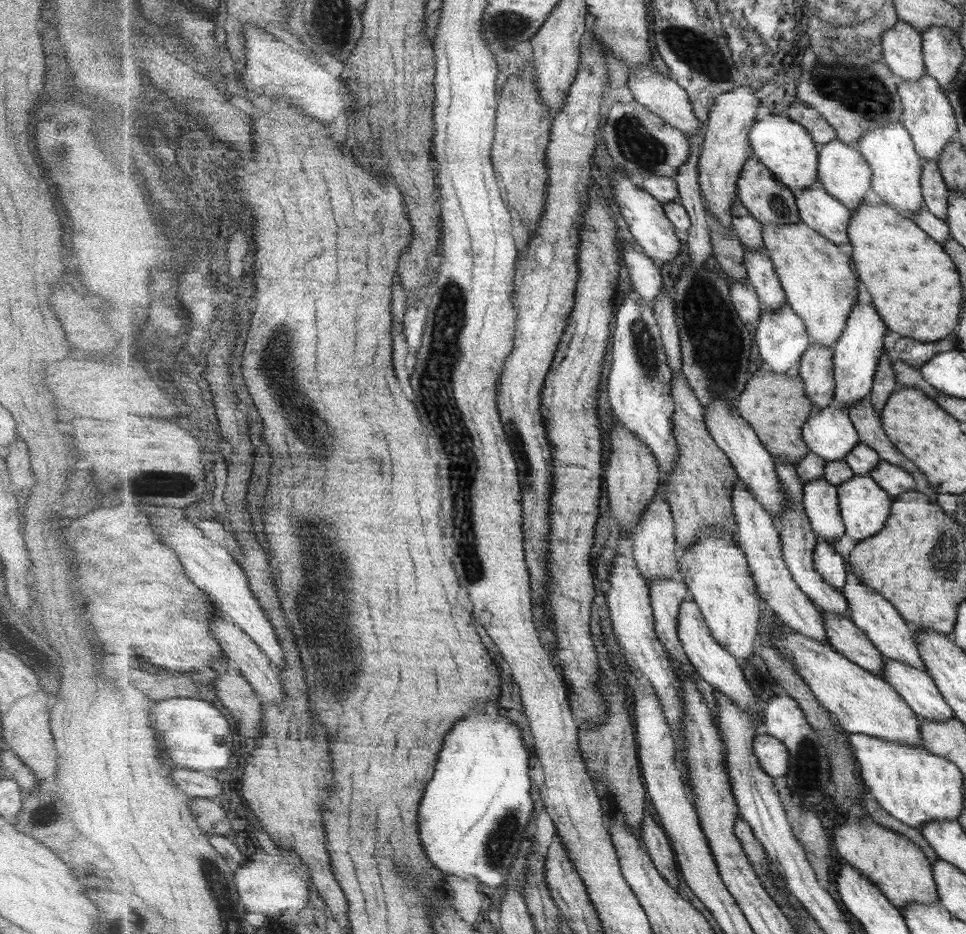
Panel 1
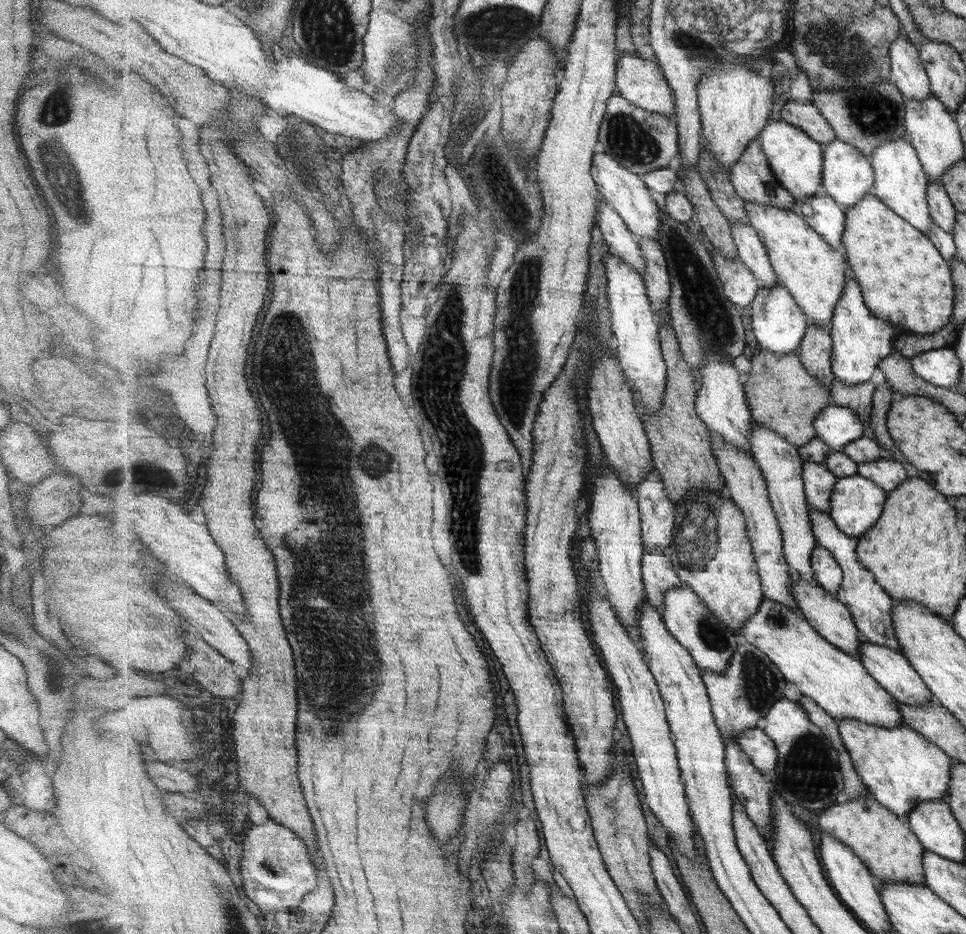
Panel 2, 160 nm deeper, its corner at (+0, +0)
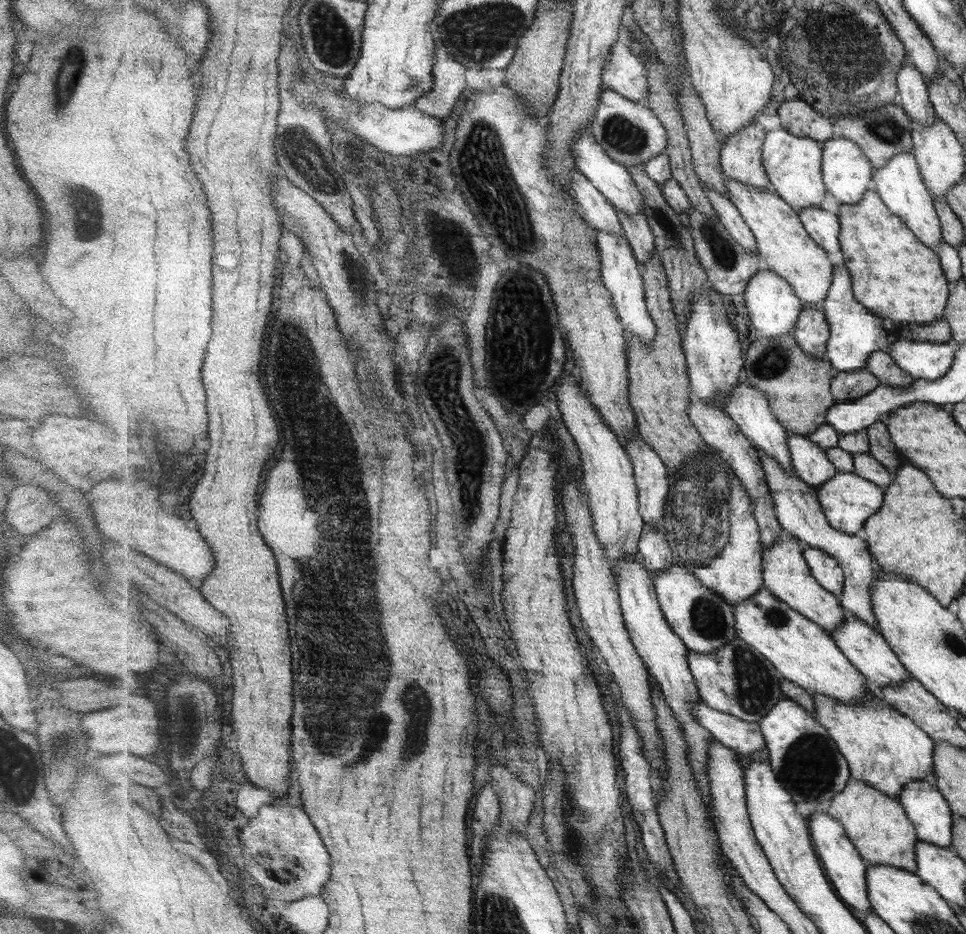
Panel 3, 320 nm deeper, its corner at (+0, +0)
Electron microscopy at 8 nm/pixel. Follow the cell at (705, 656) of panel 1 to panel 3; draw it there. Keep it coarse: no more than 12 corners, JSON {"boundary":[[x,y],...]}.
{"boundary":[[683,565],[654,576],[662,612],[689,649],[737,636],[732,604]]}

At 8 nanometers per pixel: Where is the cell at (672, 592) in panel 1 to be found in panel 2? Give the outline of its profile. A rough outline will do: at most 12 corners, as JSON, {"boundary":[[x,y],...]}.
{"boundary":[[663,550],[642,558],[647,598],[663,614],[665,593],[683,585]]}

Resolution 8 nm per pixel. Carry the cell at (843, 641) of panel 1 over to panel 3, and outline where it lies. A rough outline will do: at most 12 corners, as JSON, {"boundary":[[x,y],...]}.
{"boundary":[[795,537],[764,550],[763,586],[831,633],[840,598],[812,575]]}

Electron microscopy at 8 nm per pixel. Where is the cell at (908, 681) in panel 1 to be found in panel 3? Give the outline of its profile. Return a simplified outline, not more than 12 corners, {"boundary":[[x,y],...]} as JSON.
{"boundary":[[847,613],[831,634],[877,690],[911,677],[882,633]]}

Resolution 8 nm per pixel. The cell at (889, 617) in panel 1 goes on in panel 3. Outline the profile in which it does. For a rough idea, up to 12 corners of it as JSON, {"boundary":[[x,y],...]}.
{"boundary":[[757,449],[779,523],[839,561],[847,613],[878,630],[867,541],[833,528],[818,490]]}

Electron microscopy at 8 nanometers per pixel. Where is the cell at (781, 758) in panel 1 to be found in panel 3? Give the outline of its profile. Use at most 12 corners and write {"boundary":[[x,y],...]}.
{"boundary":[[694,706],[694,716],[715,741],[738,752],[744,769],[767,751],[759,723]]}

